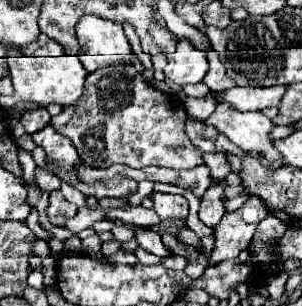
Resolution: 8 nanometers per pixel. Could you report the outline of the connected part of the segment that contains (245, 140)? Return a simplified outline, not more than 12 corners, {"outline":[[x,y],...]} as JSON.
{"outline":[[214,97],[216,127],[246,153],[262,151],[274,163],[270,129],[262,111],[242,113]]}

